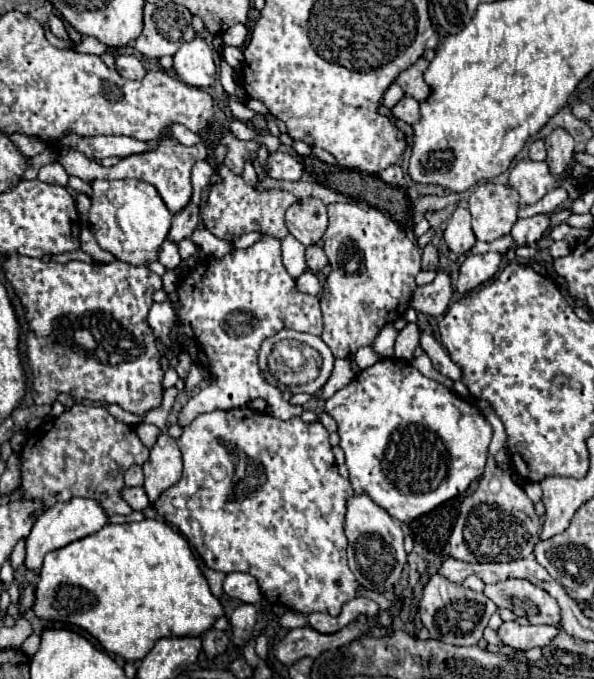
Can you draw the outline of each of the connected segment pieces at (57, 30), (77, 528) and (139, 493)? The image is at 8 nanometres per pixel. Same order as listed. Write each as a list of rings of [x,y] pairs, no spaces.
[[[50,16],[48,26],[50,26],[50,30],[52,30],[52,34],[54,34],[56,38],[60,38],[60,40],[68,40],[68,42],[70,42],[68,32],[66,32],[66,28],[64,28],[64,24],[62,24],[62,20],[60,20],[58,16]]]
[[[72,498],[68,502],[58,502],[56,506],[48,508],[34,524],[30,536],[26,538],[26,566],[32,570],[40,570],[42,560],[48,552],[68,546],[70,542],[76,542],[80,538],[86,538],[100,528],[104,528],[110,520],[110,514],[100,506],[98,500],[92,498]]]
[[[125,487],[121,495],[134,511],[143,511],[150,504],[143,487]]]

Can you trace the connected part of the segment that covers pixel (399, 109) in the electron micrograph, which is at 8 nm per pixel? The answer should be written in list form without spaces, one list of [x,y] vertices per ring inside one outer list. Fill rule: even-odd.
[[[404,96],[396,106],[392,106],[392,114],[398,118],[398,120],[404,120],[406,124],[412,124],[416,122],[416,118],[420,118],[420,112],[418,112],[418,106],[420,102],[416,102],[414,98],[408,98]]]

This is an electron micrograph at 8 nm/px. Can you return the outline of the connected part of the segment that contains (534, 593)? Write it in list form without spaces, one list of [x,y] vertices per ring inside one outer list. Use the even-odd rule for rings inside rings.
[[[508,578],[504,582],[490,584],[484,588],[484,596],[498,608],[512,610],[516,616],[526,616],[530,624],[556,626],[560,622],[560,608],[556,600],[528,580]]]

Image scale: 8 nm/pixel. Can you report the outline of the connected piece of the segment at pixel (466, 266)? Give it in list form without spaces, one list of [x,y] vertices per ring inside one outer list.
[[[488,252],[488,254],[480,254],[480,256],[468,256],[464,260],[464,264],[460,266],[460,276],[458,276],[458,292],[466,294],[474,288],[478,288],[480,284],[492,280],[498,270],[500,270],[500,254],[498,252]]]

